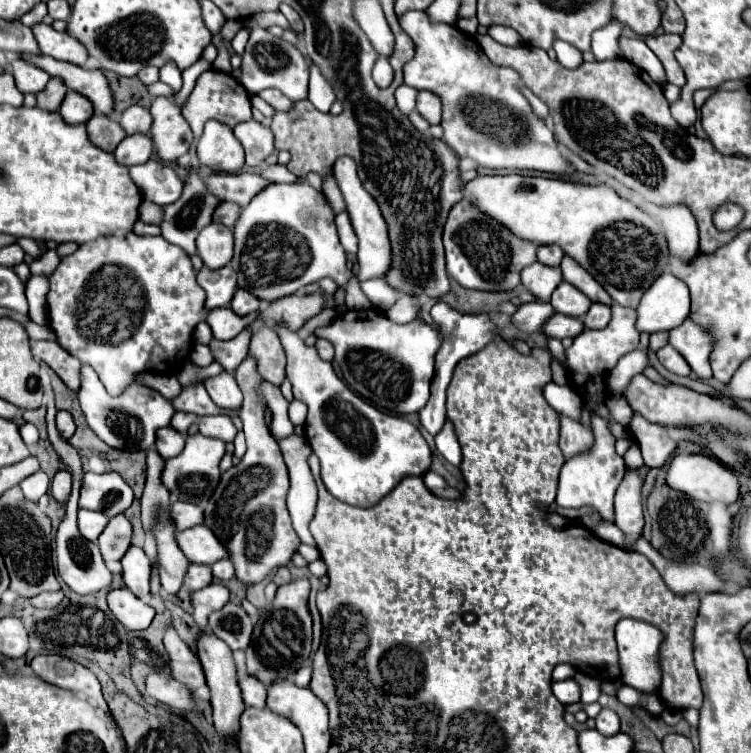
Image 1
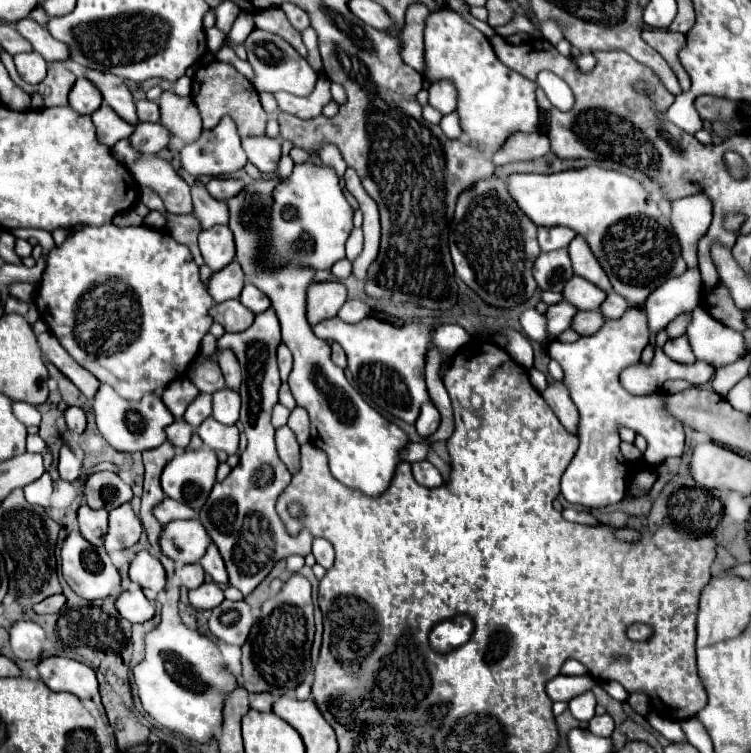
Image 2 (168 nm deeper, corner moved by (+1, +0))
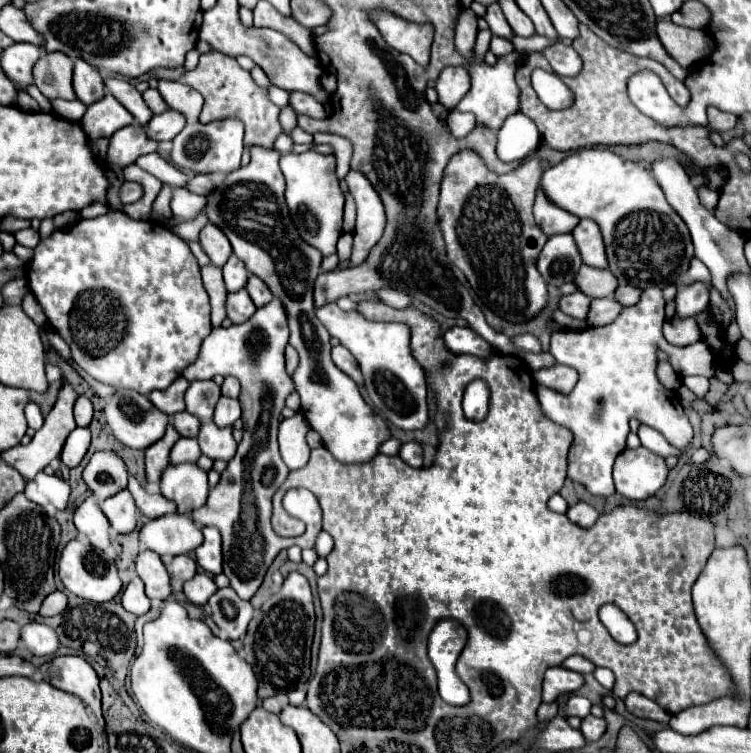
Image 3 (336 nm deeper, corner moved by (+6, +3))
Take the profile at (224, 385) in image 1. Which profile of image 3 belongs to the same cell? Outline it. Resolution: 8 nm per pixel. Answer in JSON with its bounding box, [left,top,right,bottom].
[213,397,241,427]

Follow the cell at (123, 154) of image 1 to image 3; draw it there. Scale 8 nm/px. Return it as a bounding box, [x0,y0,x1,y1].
[147,109,187,141]

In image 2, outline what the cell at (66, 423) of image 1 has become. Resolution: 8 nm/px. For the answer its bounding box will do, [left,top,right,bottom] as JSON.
[64,408,86,434]

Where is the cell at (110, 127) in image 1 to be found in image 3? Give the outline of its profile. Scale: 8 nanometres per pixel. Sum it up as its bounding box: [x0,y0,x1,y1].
[81,95,133,137]

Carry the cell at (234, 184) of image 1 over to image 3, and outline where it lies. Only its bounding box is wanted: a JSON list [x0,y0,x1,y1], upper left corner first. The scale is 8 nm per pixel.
[185,175,213,195]

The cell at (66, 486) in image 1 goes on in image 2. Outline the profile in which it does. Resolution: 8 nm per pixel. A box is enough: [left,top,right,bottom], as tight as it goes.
[58,444,82,482]

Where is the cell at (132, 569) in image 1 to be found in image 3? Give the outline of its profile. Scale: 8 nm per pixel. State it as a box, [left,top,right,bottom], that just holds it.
[137,551,171,601]

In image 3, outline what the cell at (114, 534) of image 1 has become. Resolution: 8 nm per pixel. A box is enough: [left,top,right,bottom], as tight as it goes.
[101,489,137,533]

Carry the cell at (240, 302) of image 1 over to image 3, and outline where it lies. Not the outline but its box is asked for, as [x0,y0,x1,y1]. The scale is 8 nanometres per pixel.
[245,275,273,307]

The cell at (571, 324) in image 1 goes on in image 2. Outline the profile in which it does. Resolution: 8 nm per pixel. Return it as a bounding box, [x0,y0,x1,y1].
[572,310,604,336]

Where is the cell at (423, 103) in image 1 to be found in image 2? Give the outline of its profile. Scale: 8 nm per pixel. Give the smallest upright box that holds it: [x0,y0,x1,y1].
[428,82,456,116]

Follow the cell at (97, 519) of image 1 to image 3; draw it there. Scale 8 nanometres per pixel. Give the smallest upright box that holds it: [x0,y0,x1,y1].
[75,497,111,549]

